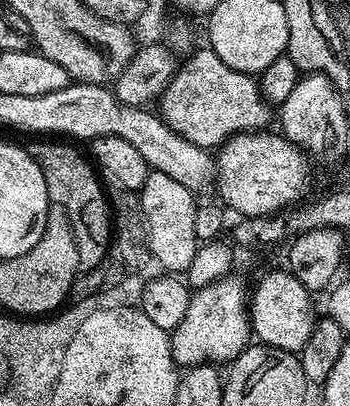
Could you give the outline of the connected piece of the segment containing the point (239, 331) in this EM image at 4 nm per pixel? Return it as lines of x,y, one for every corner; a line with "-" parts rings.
227,278
199,288
186,309
186,317
170,333
172,356
181,368
231,364
250,343
250,307
246,295
228,287

